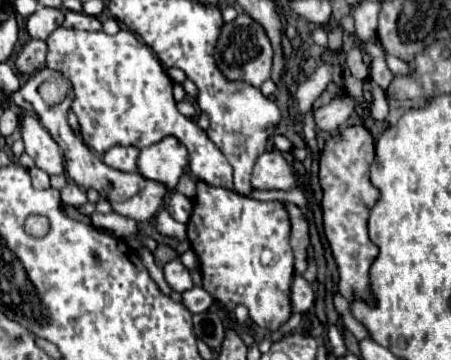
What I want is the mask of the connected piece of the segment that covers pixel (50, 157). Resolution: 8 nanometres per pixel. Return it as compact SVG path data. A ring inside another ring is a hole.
M33 114L25 116L21 136L25 142L25 152L35 160L35 164L41 170L45 170L47 174L63 174L65 172L63 156L61 156L57 142L49 136L49 132L41 126L41 122Z

